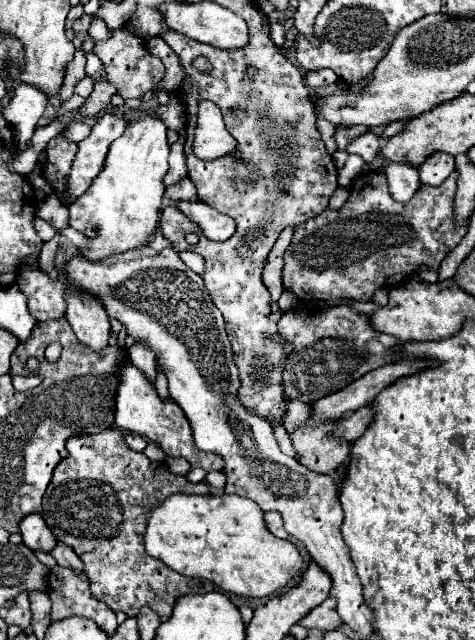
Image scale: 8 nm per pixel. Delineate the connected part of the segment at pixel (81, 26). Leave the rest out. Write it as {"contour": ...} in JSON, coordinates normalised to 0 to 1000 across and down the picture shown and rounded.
{"contour":[[[173,25],[173,28],[164,28],[164,31],[152,38],[152,47],[156,47],[156,53],[160,53],[168,63],[185,63],[185,50],[181,50],[181,47],[185,47],[194,28],[198,28],[198,25]]]}

